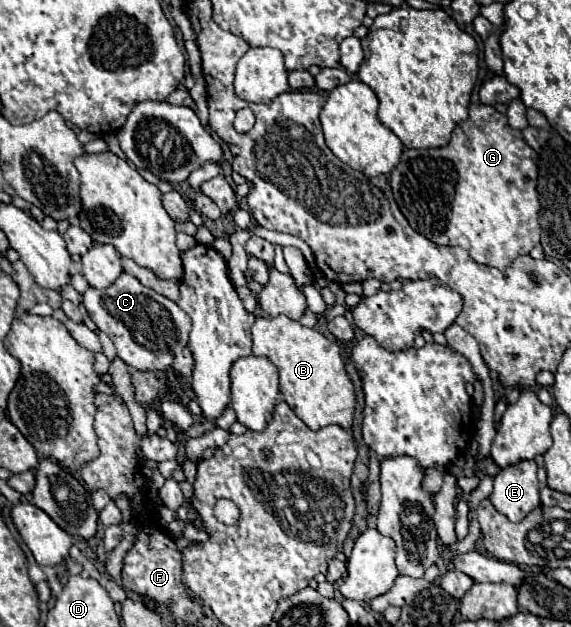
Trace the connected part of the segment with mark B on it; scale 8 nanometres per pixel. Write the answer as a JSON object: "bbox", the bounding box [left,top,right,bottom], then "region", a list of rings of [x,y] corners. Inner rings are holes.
{"bbox":[252,316,354,430],"region":[[[260,316],[252,324],[252,354],[264,354],[280,372],[280,394],[294,414],[310,428],[320,430],[330,424],[338,424],[350,430],[354,418],[354,386],[346,374],[340,348],[334,340],[328,340],[316,330],[302,326],[286,316]]]}

